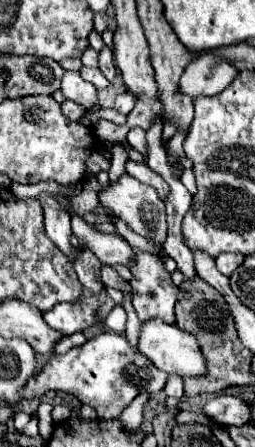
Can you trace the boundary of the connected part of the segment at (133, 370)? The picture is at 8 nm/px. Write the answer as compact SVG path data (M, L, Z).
M104 332L62 356L52 354L48 364L38 370L22 388L22 398L40 398L46 390L66 392L76 396L82 404L92 406L100 420L114 420L138 396L140 390L148 390L152 394L160 392L166 384L166 378L168 374L158 370L146 356L136 352L128 344L126 336Z

